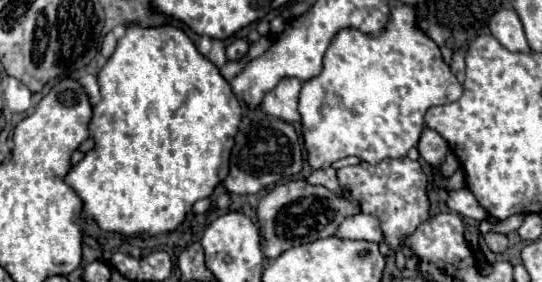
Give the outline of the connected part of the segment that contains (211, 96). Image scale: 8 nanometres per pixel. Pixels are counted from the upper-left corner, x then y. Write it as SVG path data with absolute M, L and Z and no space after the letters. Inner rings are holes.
M171 24L149 26L149 28L125 26L125 36L119 38L115 52L111 54L111 58L107 58L105 66L97 74L97 84L99 84L101 100L93 106L93 116L89 120L89 132L91 132L91 136L95 140L95 146L93 146L93 150L89 150L83 156L83 160L77 166L73 166L69 170L69 174L65 176L65 182L81 196L85 212L91 218L95 218L99 228L103 228L107 232L121 232L125 236L139 236L143 232L147 232L147 234L173 232L183 222L183 218L191 210L191 206L197 200L211 196L213 188L223 180L223 176L227 176L229 154L231 154L231 148L233 148L233 138L235 138L237 126L241 122L241 106L239 106L237 96L233 96L233 90L231 90L229 82L221 76L219 68L209 58L199 54L199 50L191 42L191 38L181 28L171 26Z

